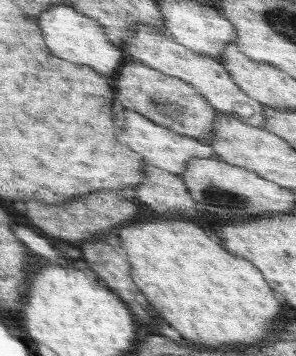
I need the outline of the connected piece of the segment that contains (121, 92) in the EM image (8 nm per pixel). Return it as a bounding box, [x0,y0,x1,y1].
[112,59,220,144]

